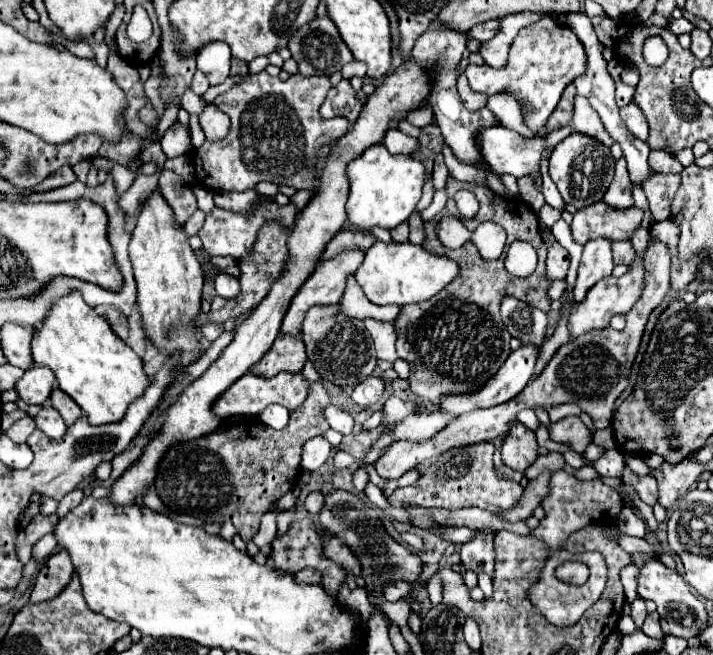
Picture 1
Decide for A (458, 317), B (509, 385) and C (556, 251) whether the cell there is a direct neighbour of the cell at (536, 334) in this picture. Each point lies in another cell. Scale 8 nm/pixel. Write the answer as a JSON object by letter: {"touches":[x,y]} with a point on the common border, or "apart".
{"A":{"touches":[519,299]},"B":{"touches":[531,343]},"C":"apart"}

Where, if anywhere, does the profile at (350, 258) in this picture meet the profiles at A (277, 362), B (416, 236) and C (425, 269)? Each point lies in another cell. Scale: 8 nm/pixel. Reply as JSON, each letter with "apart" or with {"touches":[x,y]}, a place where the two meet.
{"A":{"touches":[290,335]},"B":"apart","C":{"touches":[360,263]}}

